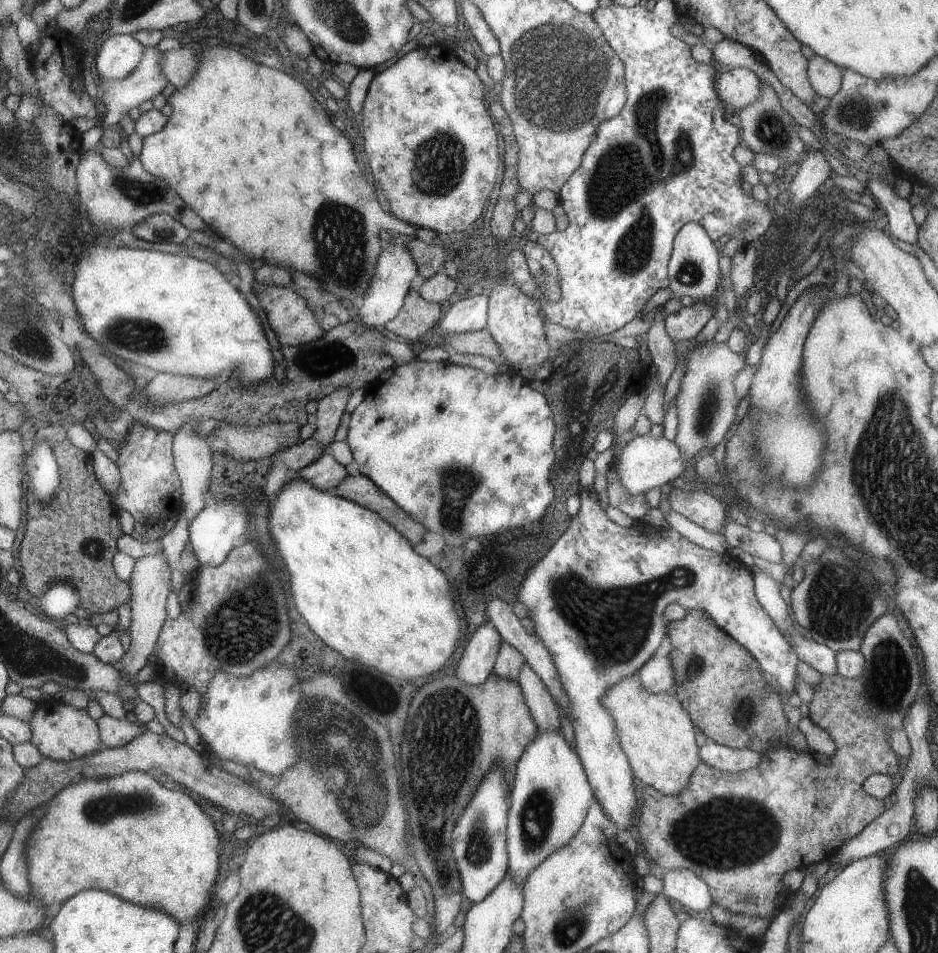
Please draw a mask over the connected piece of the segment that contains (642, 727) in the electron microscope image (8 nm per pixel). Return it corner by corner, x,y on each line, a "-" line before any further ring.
635,672
615,682
603,694
600,702
614,720
618,741
623,749
623,754
626,754
626,757
630,760
630,767
634,770
637,782
640,782
641,786
653,787
665,795
674,795
686,788
694,769
700,763
700,758
697,758
695,732
693,732
693,726
691,726
690,716
678,699
666,692
653,694
646,691
641,685
638,673

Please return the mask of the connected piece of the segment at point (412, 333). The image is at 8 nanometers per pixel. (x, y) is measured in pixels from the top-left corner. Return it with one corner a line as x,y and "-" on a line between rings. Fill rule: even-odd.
409,289
399,312
383,324
384,333
410,345
425,338
425,333
441,319
444,306
424,301
418,292

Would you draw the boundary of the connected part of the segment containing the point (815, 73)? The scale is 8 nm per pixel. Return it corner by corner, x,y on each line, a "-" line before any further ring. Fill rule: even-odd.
819,55
808,59
807,76
817,96
830,98
840,89
842,69

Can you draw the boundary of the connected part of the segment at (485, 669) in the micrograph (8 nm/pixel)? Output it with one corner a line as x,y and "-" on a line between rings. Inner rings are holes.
483,623
477,630
467,634
459,664
455,668
455,678
463,684
481,684
492,672
492,666
502,638
490,623

